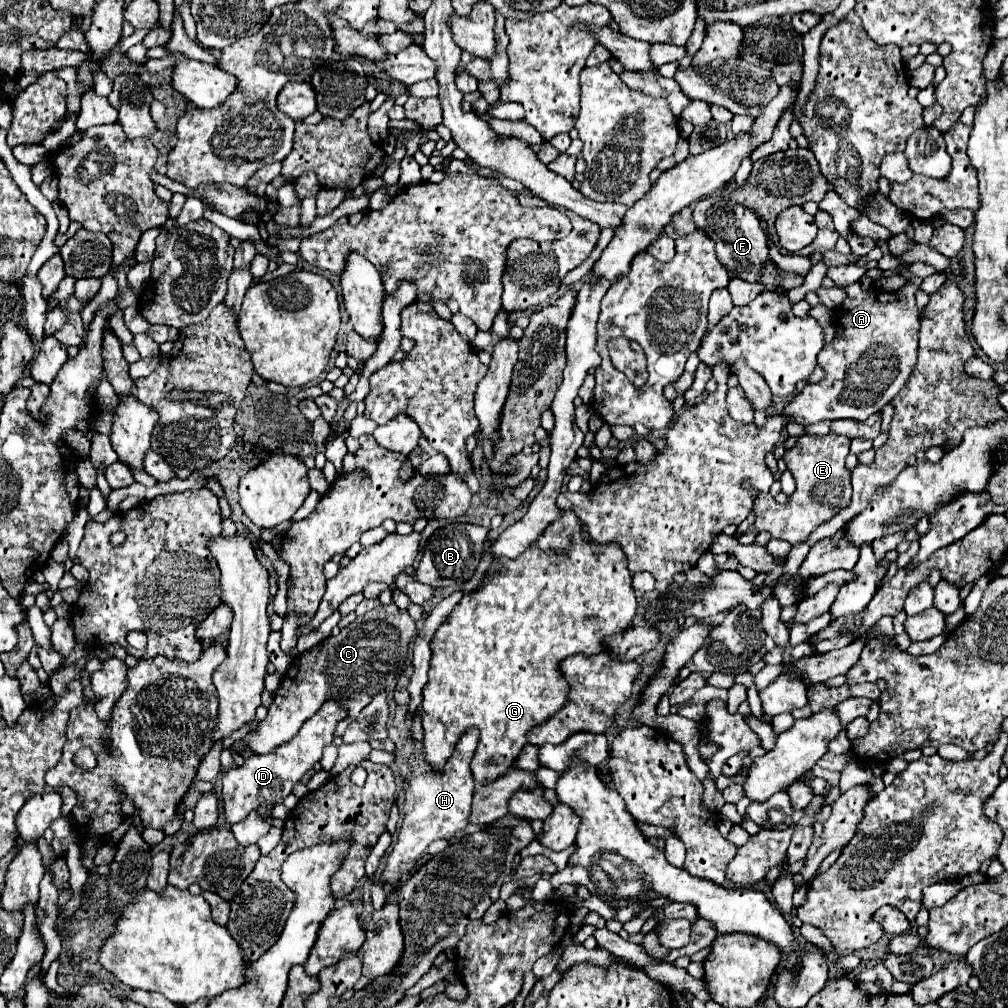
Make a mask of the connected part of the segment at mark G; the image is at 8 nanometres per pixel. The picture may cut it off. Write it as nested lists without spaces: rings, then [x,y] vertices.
[[[571,510],[563,512],[563,516],[559,520],[555,520],[555,524],[551,524],[547,528],[547,532],[543,532],[543,536],[535,544],[531,544],[531,548],[527,552],[523,552],[515,560],[501,558],[499,562],[501,562],[501,570],[497,572],[497,576],[483,580],[483,584],[475,592],[465,594],[463,600],[455,606],[455,612],[451,612],[451,616],[447,618],[447,624],[443,624],[439,628],[439,632],[435,634],[435,640],[431,642],[433,656],[431,656],[429,680],[423,686],[423,704],[421,704],[421,720],[423,720],[423,732],[425,732],[423,754],[425,754],[425,762],[431,766],[431,770],[439,768],[439,772],[441,772],[443,766],[447,764],[455,744],[463,736],[463,732],[469,730],[469,728],[475,728],[475,730],[481,732],[481,738],[479,738],[479,746],[477,746],[473,762],[471,762],[471,770],[473,770],[475,782],[483,784],[483,786],[495,782],[509,768],[513,768],[515,760],[519,758],[519,754],[523,750],[523,746],[527,744],[527,732],[531,728],[547,722],[553,714],[557,714],[569,702],[571,688],[569,688],[569,682],[565,680],[565,676],[563,676],[563,672],[559,668],[561,662],[567,656],[573,656],[573,654],[579,654],[579,652],[581,654],[607,652],[605,638],[613,636],[613,634],[623,634],[631,626],[631,622],[635,618],[635,612],[637,612],[637,600],[635,600],[635,592],[633,592],[633,586],[631,586],[631,572],[627,570],[627,556],[623,556],[623,550],[619,548],[619,544],[605,544],[603,546],[603,544],[589,544],[587,540],[583,540],[581,522]]]

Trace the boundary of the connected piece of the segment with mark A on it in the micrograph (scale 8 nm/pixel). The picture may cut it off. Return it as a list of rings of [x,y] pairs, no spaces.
[[[859,282],[845,288],[849,294],[847,300],[841,304],[837,312],[837,332],[829,346],[825,346],[817,360],[819,366],[825,370],[825,380],[819,384],[809,384],[803,392],[799,392],[785,408],[783,416],[787,422],[797,422],[801,426],[811,426],[821,420],[839,420],[839,418],[851,418],[851,420],[867,420],[871,414],[881,412],[885,404],[889,404],[899,390],[907,384],[915,360],[917,360],[917,342],[919,342],[919,310],[915,306],[915,292],[917,286],[905,284],[897,292],[863,292]]]

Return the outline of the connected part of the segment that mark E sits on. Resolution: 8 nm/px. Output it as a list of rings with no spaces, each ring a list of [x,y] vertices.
[[[833,432],[827,436],[811,436],[811,434],[801,436],[783,456],[787,468],[793,472],[793,476],[797,480],[797,490],[793,492],[789,504],[777,504],[769,492],[757,494],[753,498],[755,530],[769,532],[773,538],[781,538],[781,540],[787,540],[791,546],[797,546],[797,544],[805,542],[815,528],[819,528],[821,524],[825,524],[827,520],[837,516],[845,506],[849,506],[849,502],[851,502],[851,470],[845,466],[845,458],[849,456],[849,444],[851,444],[851,440],[847,440],[847,436],[839,436]]]

